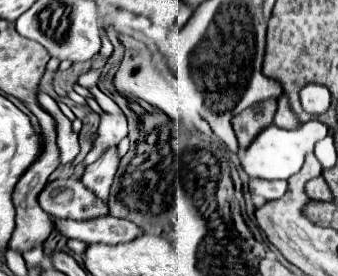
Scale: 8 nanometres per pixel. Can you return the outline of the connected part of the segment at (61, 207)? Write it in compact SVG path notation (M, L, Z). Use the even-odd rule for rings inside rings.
M59 178L47 182L37 202L51 218L91 220L107 214L107 204L93 196L81 180L73 178Z

